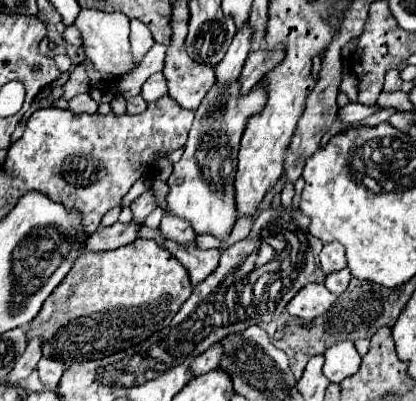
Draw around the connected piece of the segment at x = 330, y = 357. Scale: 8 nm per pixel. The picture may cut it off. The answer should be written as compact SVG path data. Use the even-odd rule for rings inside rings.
M341 340L331 344L323 356L325 356L323 374L329 378L329 382L335 384L339 384L349 374L355 374L361 364L361 356L351 340Z

